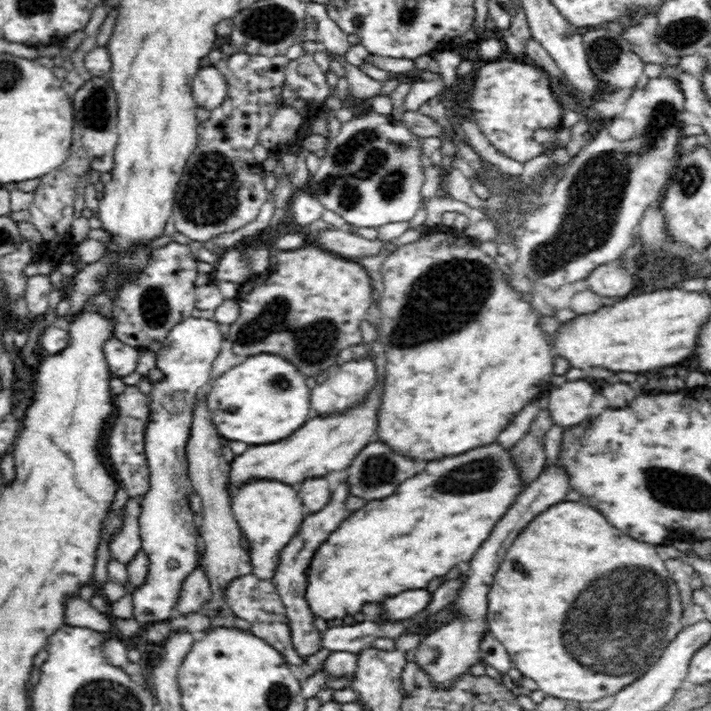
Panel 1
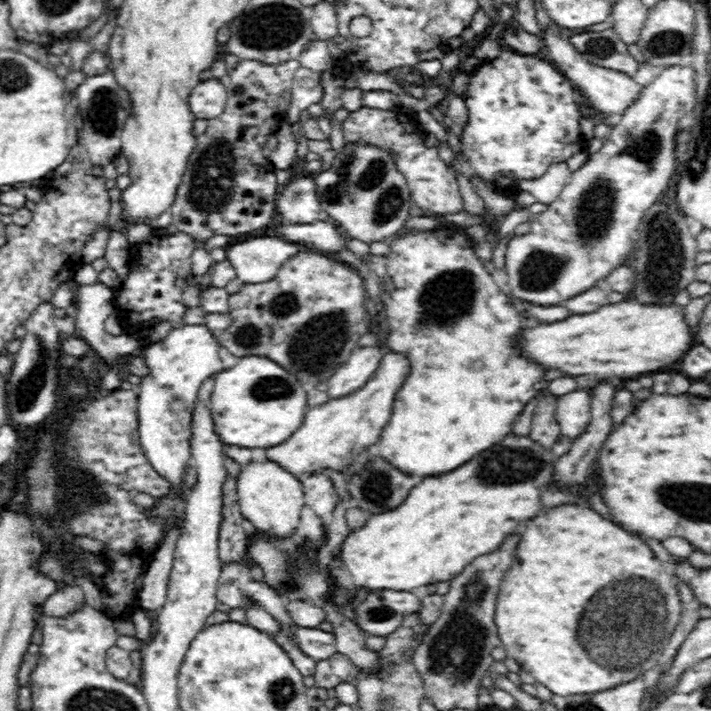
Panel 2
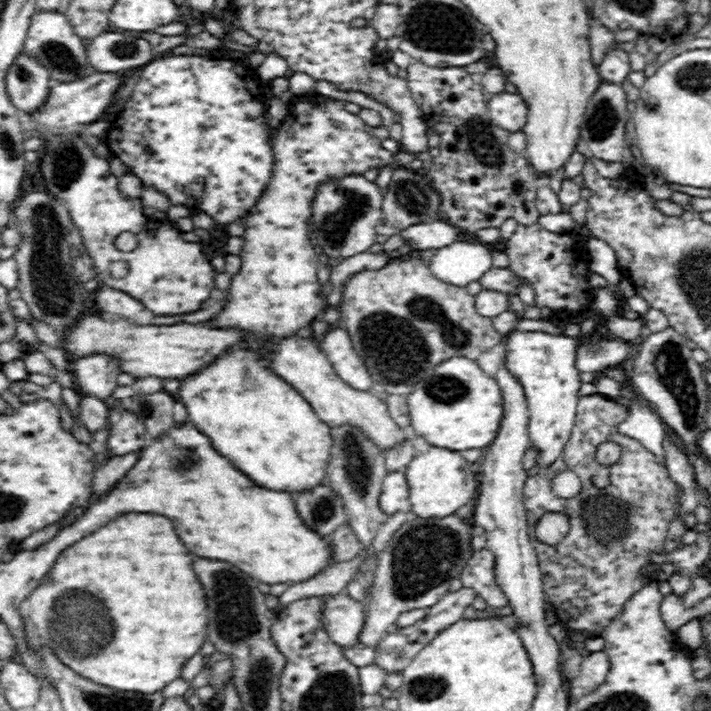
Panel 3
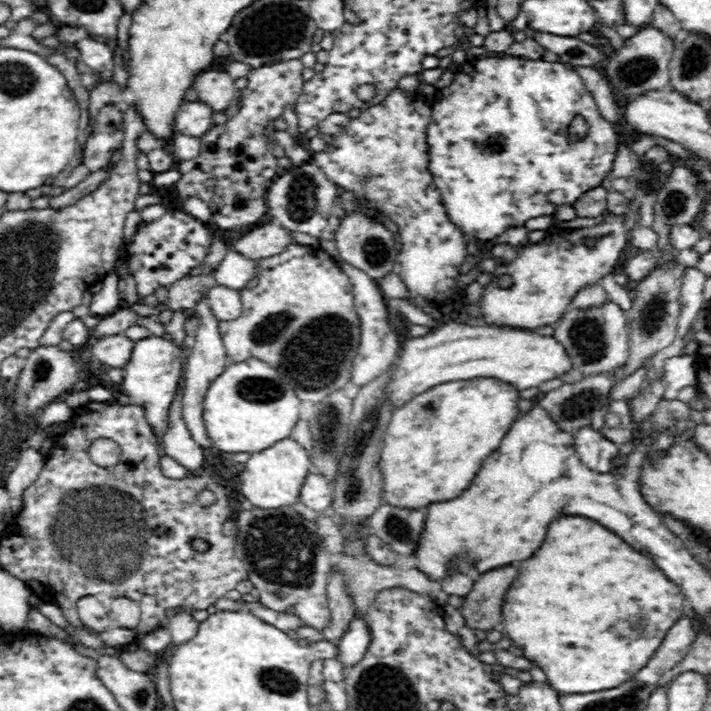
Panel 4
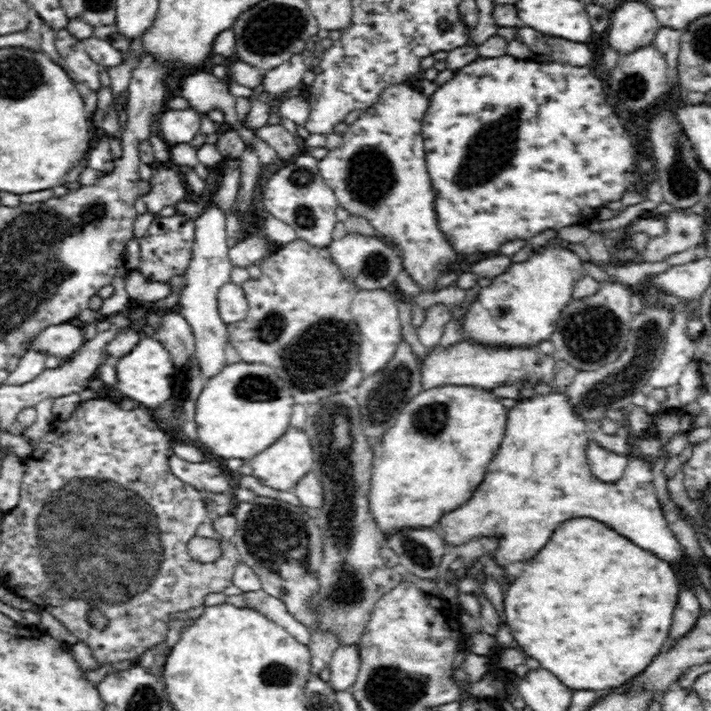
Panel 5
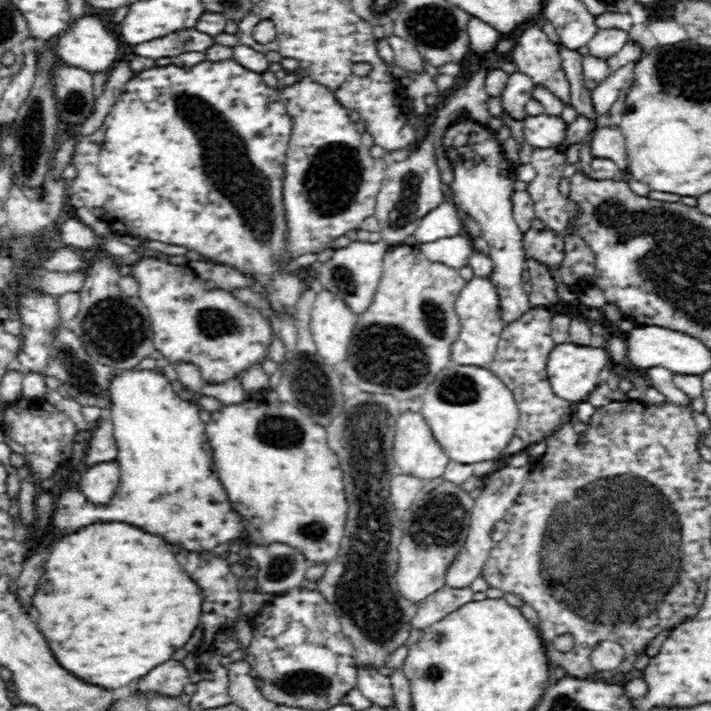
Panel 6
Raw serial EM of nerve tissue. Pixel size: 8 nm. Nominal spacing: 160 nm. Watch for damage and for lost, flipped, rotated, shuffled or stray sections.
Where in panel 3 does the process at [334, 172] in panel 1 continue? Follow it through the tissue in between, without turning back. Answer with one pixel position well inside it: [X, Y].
[344, 211]

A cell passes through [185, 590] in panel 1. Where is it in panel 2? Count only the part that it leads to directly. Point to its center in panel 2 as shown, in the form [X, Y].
[192, 597]

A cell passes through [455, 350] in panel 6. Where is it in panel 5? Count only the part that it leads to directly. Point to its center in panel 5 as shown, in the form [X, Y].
[233, 305]

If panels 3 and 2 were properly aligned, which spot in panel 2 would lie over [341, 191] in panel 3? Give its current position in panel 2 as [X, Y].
[369, 191]

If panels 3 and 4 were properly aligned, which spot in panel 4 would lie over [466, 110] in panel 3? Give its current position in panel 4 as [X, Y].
[244, 110]

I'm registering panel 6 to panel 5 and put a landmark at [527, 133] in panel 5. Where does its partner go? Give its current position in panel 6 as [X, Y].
[183, 133]

